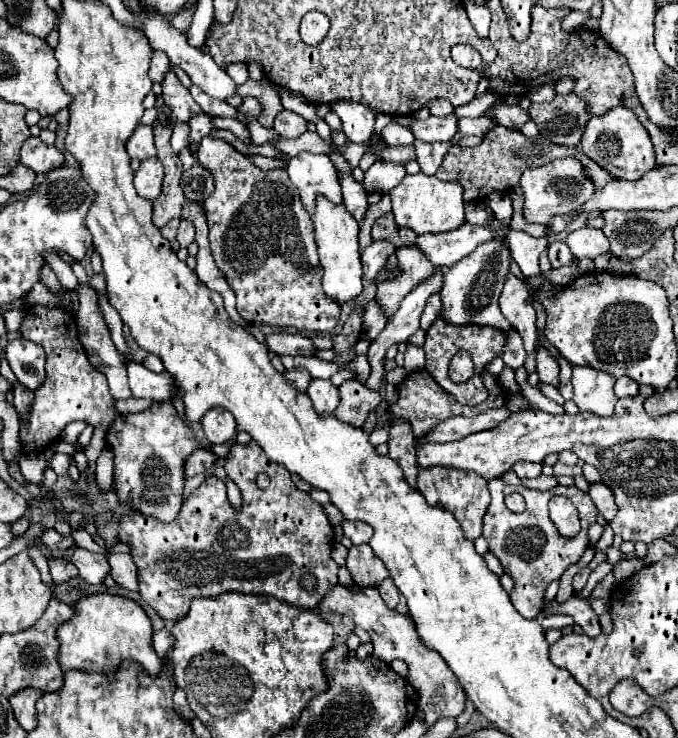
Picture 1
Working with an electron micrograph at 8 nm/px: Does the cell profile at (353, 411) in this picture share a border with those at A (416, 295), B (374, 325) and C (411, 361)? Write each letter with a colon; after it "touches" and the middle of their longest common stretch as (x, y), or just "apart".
A: touches (370, 388)
B: apart
C: apart

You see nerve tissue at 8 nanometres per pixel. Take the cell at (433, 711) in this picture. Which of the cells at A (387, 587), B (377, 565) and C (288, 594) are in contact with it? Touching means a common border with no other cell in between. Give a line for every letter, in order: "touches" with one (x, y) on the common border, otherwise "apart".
A: touches (383, 600)
B: touches (365, 586)
C: touches (324, 595)

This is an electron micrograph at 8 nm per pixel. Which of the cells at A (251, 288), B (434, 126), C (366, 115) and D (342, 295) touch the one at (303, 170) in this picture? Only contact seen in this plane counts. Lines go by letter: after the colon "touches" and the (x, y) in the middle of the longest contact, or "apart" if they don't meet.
A: touches (298, 193)
B: apart
C: apart
D: touches (327, 199)

